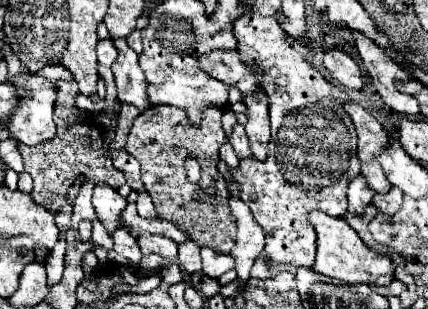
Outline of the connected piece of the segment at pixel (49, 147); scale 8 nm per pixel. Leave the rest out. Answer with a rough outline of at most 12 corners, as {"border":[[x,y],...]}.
{"border":[[58,81],[58,133],[22,147],[42,207],[70,207],[82,181],[126,183],[102,153],[104,129]]}

